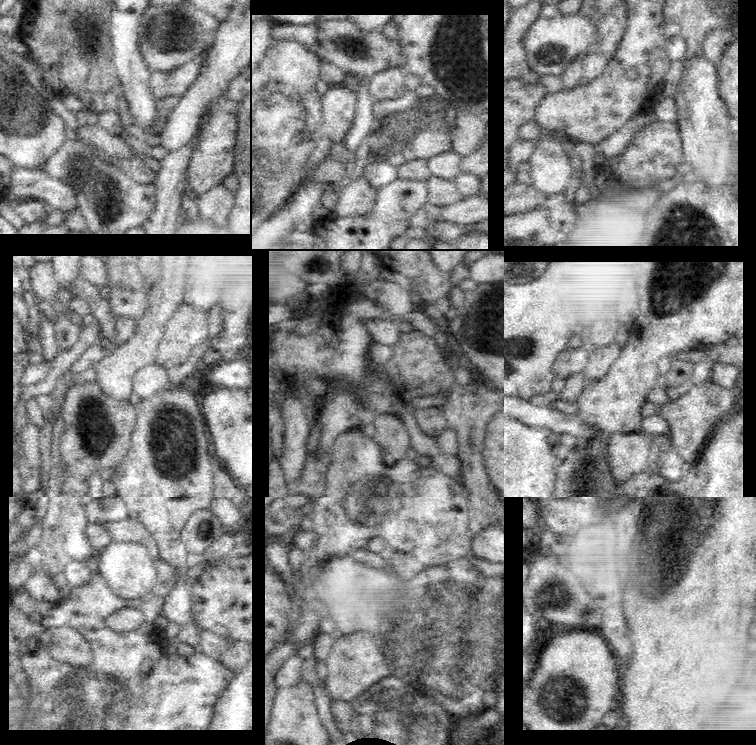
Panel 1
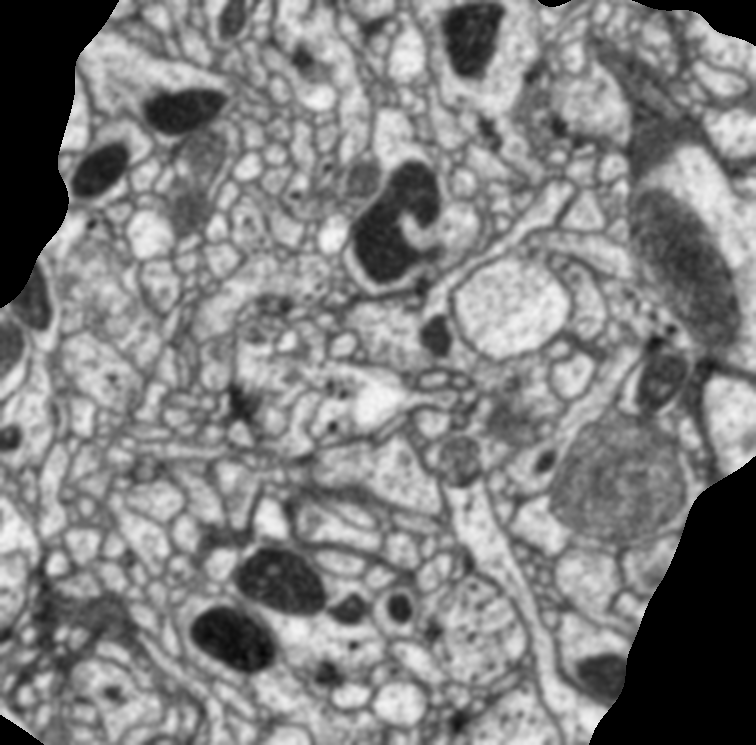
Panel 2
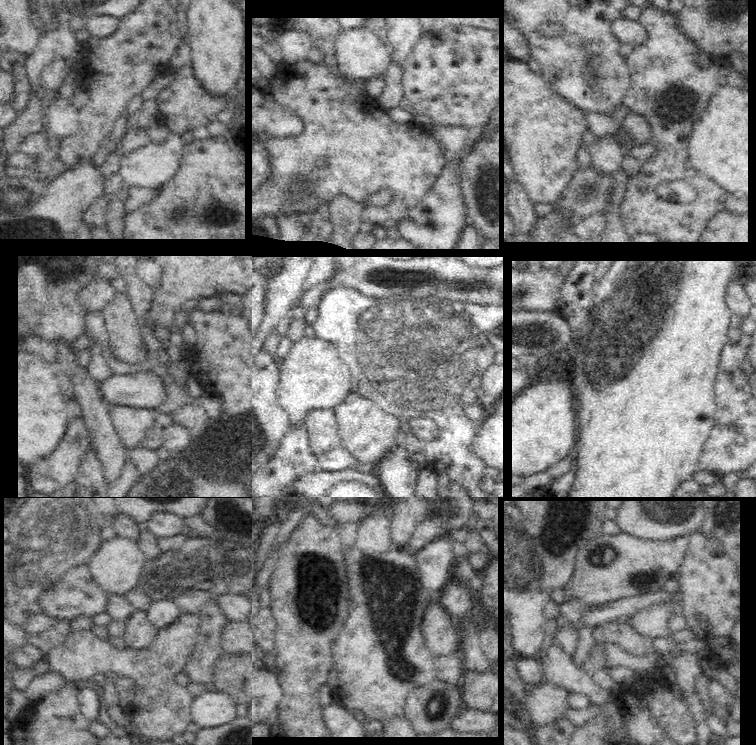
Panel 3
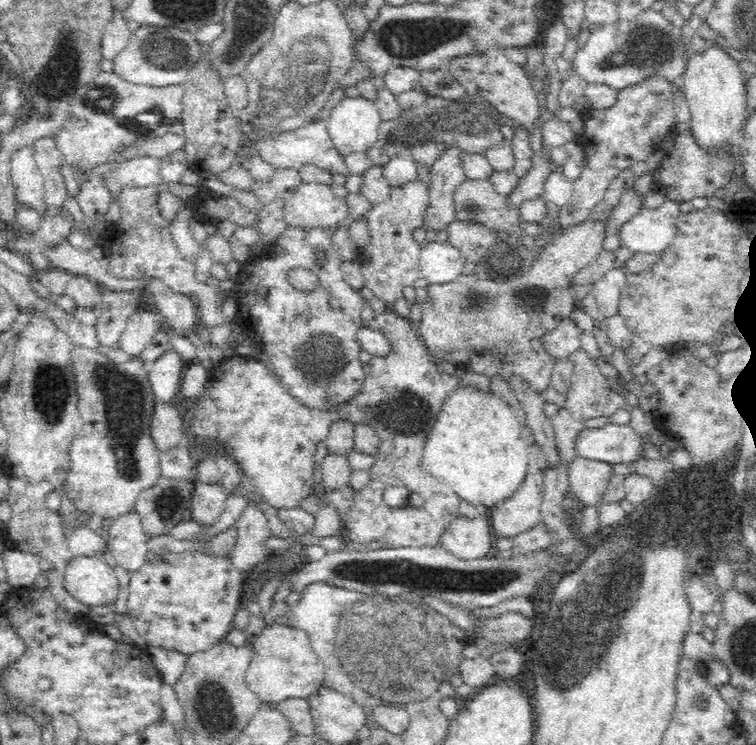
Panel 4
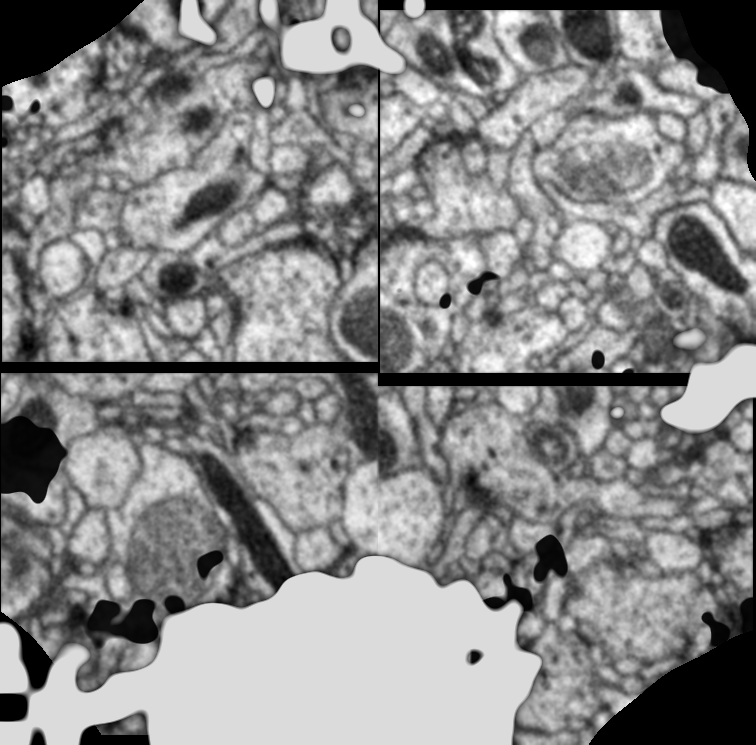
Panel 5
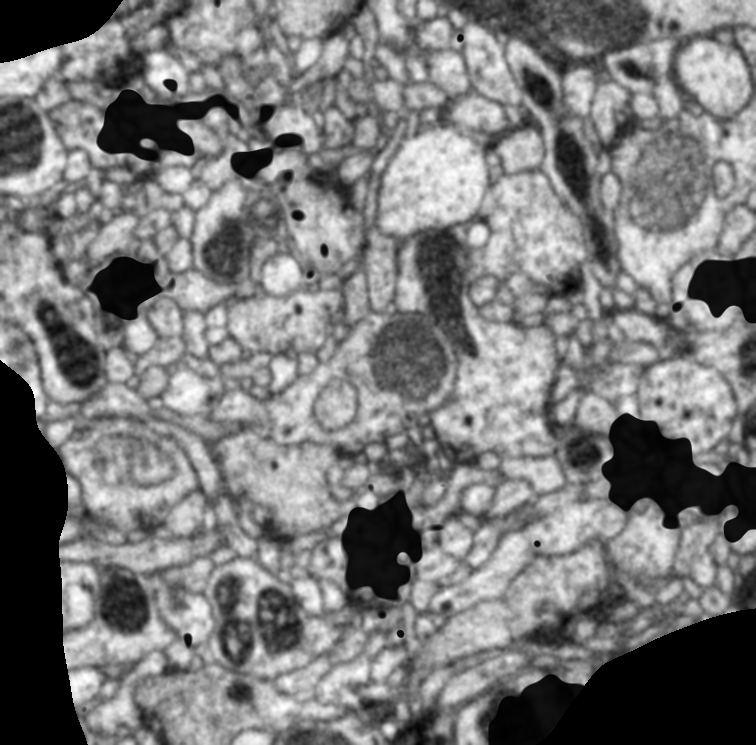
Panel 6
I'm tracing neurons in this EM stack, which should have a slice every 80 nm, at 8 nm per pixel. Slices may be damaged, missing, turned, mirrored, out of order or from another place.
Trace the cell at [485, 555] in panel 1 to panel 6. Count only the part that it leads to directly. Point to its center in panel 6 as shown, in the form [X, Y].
[521, 149]

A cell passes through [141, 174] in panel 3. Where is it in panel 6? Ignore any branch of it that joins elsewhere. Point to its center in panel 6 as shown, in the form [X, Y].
[166, 74]

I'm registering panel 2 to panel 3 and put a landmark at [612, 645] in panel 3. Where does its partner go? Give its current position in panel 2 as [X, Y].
[88, 481]

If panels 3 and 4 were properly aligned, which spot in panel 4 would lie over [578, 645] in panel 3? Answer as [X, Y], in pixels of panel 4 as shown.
[74, 186]

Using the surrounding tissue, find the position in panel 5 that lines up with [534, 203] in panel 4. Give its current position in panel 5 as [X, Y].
[621, 437]

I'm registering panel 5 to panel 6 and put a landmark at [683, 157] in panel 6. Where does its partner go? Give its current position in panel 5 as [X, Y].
[164, 590]

